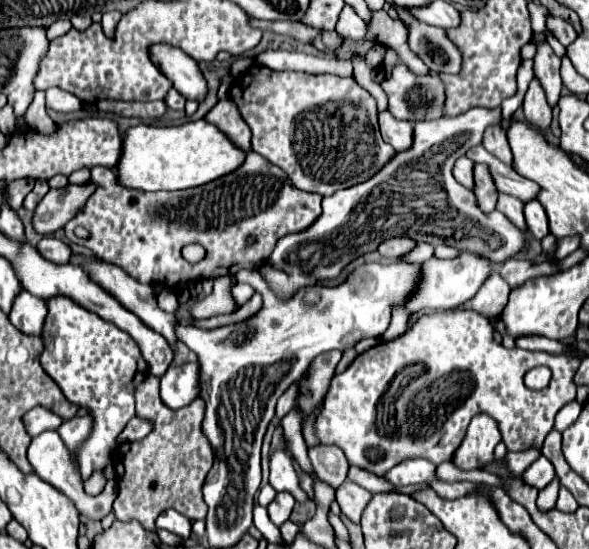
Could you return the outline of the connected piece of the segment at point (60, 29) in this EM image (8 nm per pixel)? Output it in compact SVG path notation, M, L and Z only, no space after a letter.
M56 21L56 23L52 23L52 25L48 27L48 31L46 31L46 37L52 41L52 39L56 39L56 37L62 37L62 35L66 35L70 29L72 29L70 21Z

